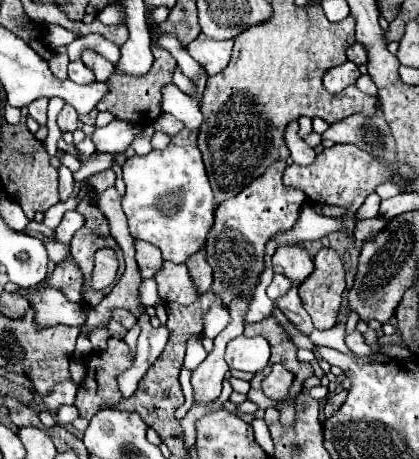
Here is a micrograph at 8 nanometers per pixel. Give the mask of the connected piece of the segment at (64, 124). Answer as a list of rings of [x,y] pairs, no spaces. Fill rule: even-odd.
[[[66,104],[62,108],[62,112],[58,114],[58,126],[60,126],[60,130],[62,132],[66,132],[66,130],[74,132],[76,130],[76,124],[78,124],[78,112],[70,104]]]

